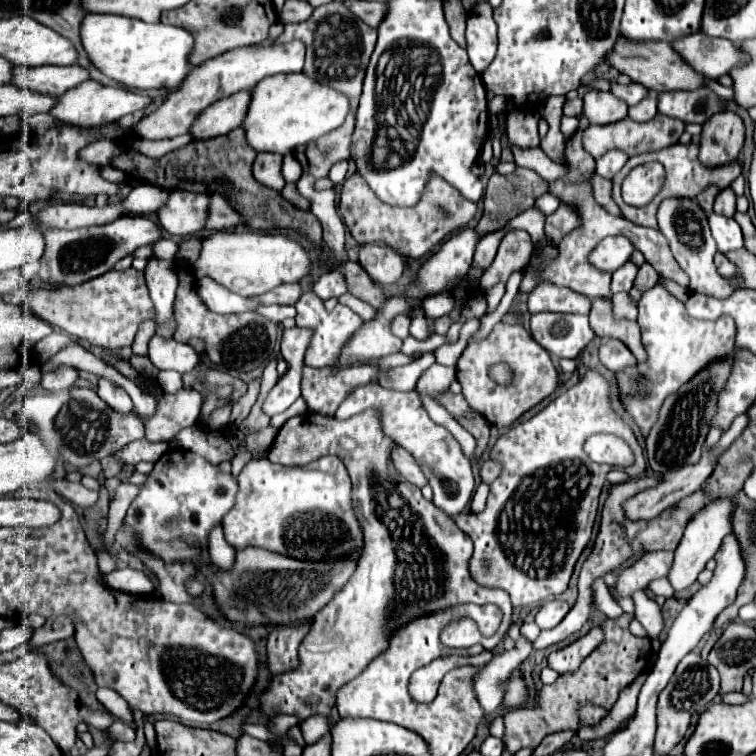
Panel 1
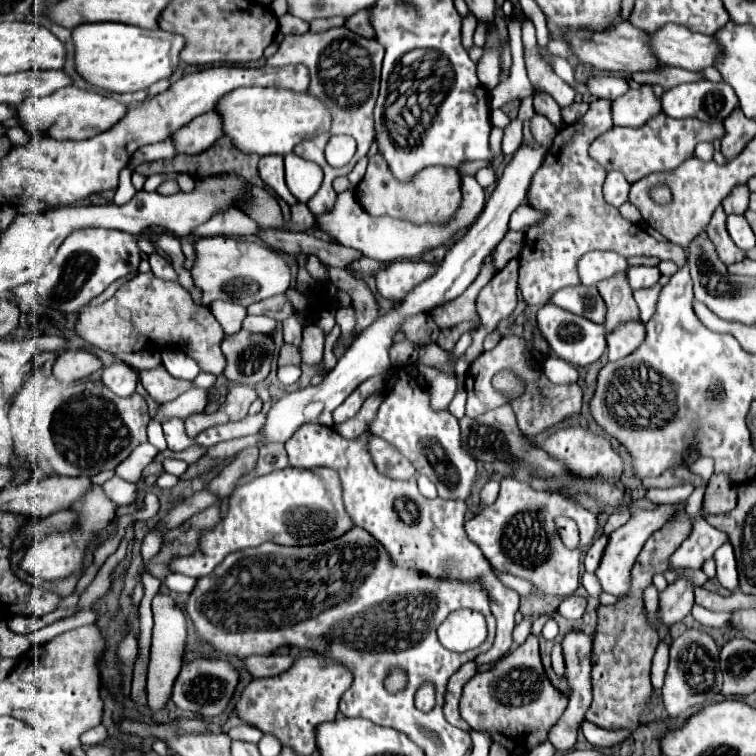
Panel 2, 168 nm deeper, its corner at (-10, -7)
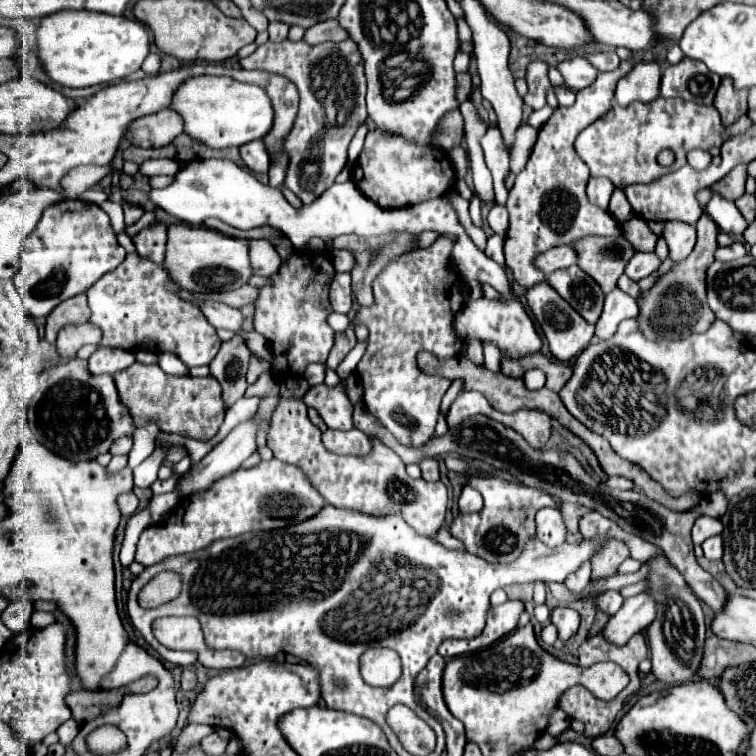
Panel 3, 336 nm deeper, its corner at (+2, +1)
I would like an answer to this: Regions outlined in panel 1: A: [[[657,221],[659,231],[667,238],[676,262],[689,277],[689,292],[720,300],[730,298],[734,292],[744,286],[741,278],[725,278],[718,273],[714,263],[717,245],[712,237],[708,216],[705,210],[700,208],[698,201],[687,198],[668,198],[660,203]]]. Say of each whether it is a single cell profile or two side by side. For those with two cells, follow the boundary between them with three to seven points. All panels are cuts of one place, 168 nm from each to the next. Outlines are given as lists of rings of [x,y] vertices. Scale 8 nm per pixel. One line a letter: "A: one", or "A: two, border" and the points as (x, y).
A: one

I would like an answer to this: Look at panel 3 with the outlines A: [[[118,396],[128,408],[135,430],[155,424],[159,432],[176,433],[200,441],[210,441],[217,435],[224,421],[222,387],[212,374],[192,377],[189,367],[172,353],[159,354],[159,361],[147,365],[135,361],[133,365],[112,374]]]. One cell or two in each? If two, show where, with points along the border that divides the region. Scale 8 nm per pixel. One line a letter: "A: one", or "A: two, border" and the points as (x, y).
A: two, border (157, 363), (169, 374), (189, 374)

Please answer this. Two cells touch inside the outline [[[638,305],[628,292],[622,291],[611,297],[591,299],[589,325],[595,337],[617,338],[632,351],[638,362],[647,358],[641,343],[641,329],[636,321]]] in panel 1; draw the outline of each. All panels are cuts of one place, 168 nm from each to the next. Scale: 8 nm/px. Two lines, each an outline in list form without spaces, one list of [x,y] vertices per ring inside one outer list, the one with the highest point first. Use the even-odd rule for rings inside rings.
[[[622,291],[611,295],[611,300],[616,319],[637,319],[638,305],[628,292]]]
[[[596,297],[591,299],[589,325],[595,332],[595,337],[617,338],[624,342],[632,351],[638,362],[647,358],[641,343],[641,329],[636,320],[616,319],[611,297]]]

